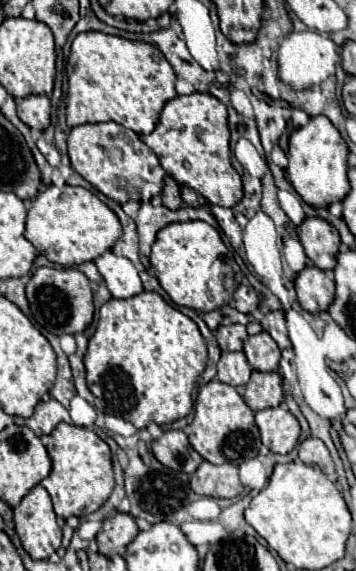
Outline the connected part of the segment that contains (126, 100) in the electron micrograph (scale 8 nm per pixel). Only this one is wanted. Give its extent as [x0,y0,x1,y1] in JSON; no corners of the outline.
[66,31,176,135]

